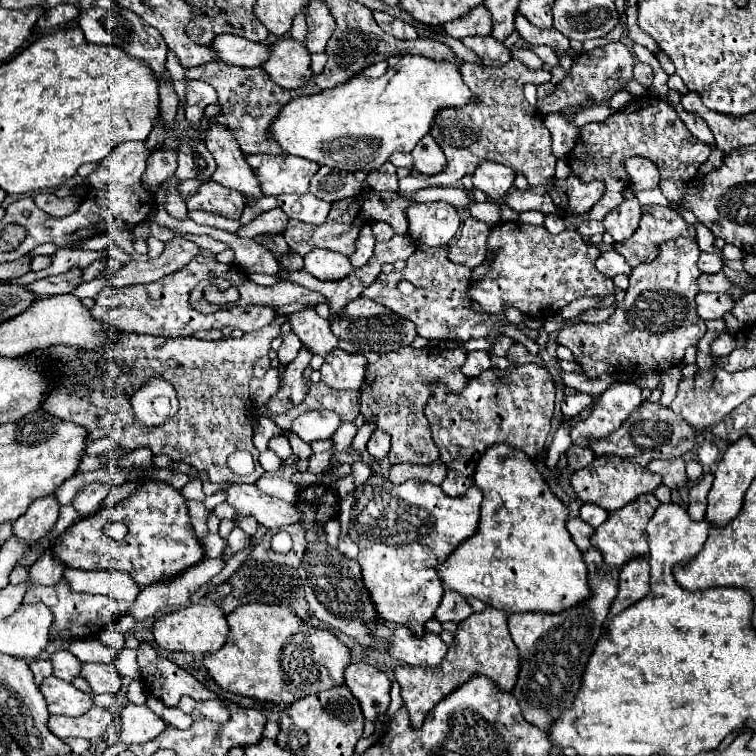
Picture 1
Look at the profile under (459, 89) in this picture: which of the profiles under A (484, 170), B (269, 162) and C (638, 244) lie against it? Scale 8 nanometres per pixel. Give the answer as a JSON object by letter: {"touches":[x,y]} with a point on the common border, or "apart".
{"A":"apart","B":{"touches":[302,158]},"C":"apart"}

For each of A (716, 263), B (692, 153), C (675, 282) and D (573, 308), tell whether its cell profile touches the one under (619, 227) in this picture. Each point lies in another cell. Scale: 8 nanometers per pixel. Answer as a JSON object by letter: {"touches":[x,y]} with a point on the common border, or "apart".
{"A":"apart","B":{"touches":[612,209]},"C":"apart","D":"apart"}

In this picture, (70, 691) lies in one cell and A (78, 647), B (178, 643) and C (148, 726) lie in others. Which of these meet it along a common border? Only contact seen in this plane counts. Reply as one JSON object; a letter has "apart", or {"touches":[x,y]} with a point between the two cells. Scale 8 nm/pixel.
{"A":"apart","B":"apart","C":"apart"}

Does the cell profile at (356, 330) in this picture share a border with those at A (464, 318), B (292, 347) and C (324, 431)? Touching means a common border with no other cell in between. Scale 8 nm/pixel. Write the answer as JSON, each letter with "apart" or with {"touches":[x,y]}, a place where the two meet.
{"A":{"touches":[392,311]},"B":"apart","C":"apart"}

